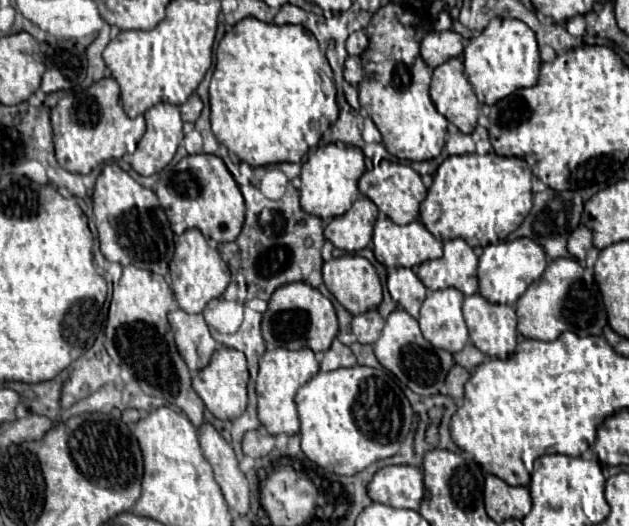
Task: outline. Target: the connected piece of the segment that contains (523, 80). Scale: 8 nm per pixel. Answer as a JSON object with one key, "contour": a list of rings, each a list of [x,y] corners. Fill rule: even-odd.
{"contour":[[[493,18],[489,26],[477,38],[471,38],[471,42],[467,44],[463,52],[463,64],[479,102],[493,106],[495,102],[513,94],[519,88],[535,86],[541,58],[535,34],[529,26],[525,26],[521,20]]]}

